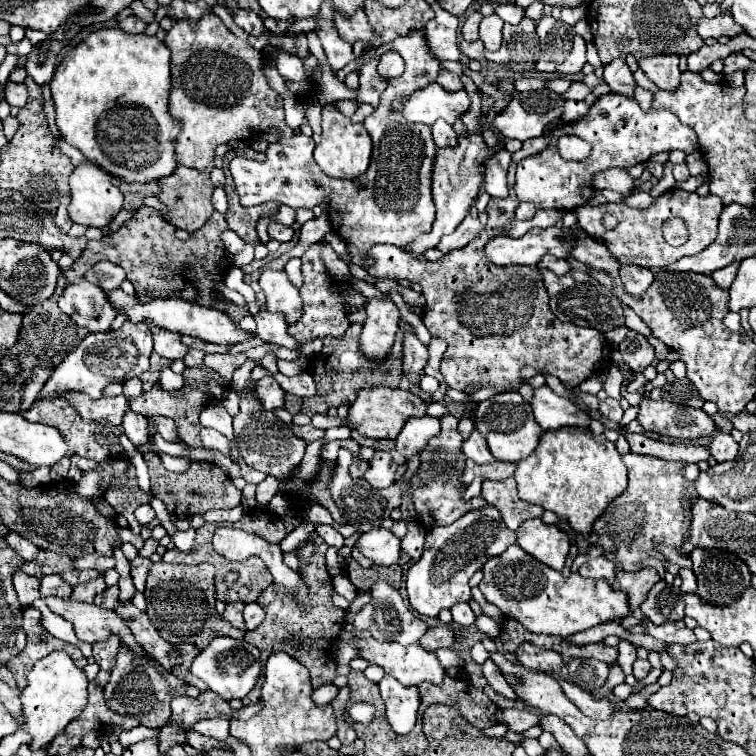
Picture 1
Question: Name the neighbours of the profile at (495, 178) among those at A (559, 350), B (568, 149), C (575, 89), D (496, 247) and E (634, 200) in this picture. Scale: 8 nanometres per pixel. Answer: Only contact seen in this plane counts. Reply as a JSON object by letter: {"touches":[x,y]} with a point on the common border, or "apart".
{"A":{"touches":[507,182]},"B":"apart","C":"apart","D":"apart","E":"apart"}

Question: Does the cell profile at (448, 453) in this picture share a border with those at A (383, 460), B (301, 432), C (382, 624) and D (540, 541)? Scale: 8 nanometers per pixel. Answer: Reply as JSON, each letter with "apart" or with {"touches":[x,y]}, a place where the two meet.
{"A":"apart","B":"apart","C":"apart","D":"apart"}

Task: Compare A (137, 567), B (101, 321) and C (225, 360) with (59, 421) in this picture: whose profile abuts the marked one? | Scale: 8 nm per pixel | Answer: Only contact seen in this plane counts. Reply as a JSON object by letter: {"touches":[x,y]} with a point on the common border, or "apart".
{"A":"apart","B":"apart","C":"apart"}

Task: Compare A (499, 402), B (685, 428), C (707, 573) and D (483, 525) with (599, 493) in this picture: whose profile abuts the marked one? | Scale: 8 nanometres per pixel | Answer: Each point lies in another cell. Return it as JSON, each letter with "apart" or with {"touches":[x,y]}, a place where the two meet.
{"A":{"touches":[532,450]},"B":"apart","C":"apart","D":"apart"}

